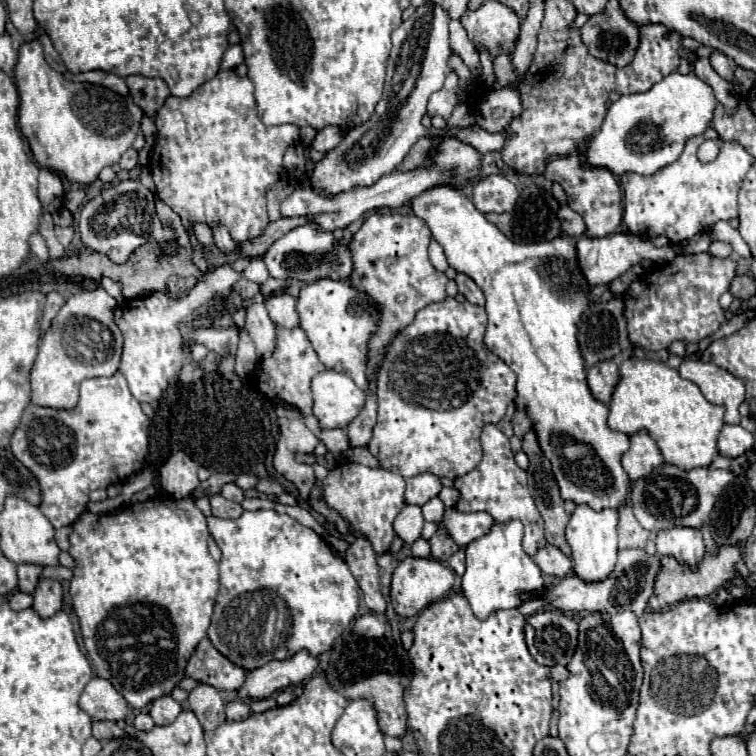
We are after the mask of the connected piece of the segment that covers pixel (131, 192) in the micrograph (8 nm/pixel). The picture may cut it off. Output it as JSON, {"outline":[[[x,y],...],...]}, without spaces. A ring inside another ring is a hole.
{"outline":[[[122,180],[108,190],[102,190],[100,196],[92,198],[84,204],[80,222],[78,222],[80,238],[84,246],[94,252],[106,254],[112,262],[126,262],[126,258],[142,244],[156,240],[168,240],[174,232],[162,228],[158,214],[154,210],[154,192],[144,188],[138,180]]]}

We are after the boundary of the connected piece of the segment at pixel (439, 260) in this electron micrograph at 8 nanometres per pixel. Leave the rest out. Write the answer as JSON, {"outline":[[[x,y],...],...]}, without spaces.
{"outline":[[[434,238],[430,240],[428,255],[432,266],[434,266],[436,270],[442,270],[442,272],[448,270],[448,260],[446,260],[446,256],[444,256],[444,252],[442,252],[442,246],[440,246]]]}

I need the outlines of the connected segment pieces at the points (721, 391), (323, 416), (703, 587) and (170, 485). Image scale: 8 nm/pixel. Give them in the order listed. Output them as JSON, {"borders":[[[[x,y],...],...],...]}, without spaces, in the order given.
{"borders":[[[[682,360],[678,372],[682,378],[698,384],[706,400],[726,406],[724,420],[728,424],[740,422],[738,406],[744,402],[744,382],[738,376],[712,362],[702,360]]],[[[324,370],[314,376],[314,416],[320,428],[346,428],[364,408],[366,392],[360,390],[348,374]]],[[[724,544],[718,546],[718,554],[704,554],[702,562],[696,566],[684,566],[672,556],[662,558],[662,574],[658,574],[658,582],[654,588],[654,596],[650,598],[650,608],[652,610],[664,610],[672,604],[678,604],[686,598],[706,598],[712,592],[718,590],[718,586],[724,586],[728,580],[736,578],[738,570],[736,564],[744,560],[744,548],[740,544]]],[[[176,452],[176,454],[172,454],[172,456],[166,460],[166,464],[160,468],[160,484],[162,484],[162,488],[164,488],[170,496],[174,496],[174,498],[186,498],[186,496],[192,494],[192,490],[200,484],[196,472],[198,472],[198,464],[196,464],[188,454]]]]}

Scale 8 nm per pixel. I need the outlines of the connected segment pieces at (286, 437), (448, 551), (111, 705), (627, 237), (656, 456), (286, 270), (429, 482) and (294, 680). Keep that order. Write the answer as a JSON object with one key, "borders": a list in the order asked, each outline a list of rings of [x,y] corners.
{"borders":[[[[278,404],[278,426],[280,426],[280,440],[276,444],[274,454],[274,468],[286,480],[294,482],[300,496],[306,500],[316,478],[310,464],[298,462],[296,452],[314,452],[318,446],[318,438],[306,428],[304,416],[300,410],[292,410],[290,404]]],[[[438,530],[432,538],[430,538],[430,546],[432,546],[432,556],[440,562],[448,562],[448,558],[458,550],[456,542],[444,532],[444,530]]],[[[92,678],[82,696],[78,706],[92,718],[92,720],[124,720],[128,712],[128,702],[118,694],[118,690],[104,678]]],[[[616,232],[612,236],[604,236],[604,238],[578,238],[576,242],[576,250],[578,250],[578,260],[582,266],[582,272],[586,274],[586,280],[590,282],[590,286],[596,284],[610,284],[614,278],[622,276],[630,266],[634,266],[638,260],[652,260],[652,262],[672,262],[676,256],[676,250],[672,244],[666,244],[662,248],[658,248],[650,236],[646,234],[632,234],[632,232]]],[[[646,430],[630,434],[630,448],[622,454],[622,468],[630,480],[638,480],[650,470],[658,470],[664,464],[664,458]]],[[[306,224],[284,234],[264,254],[264,262],[272,278],[280,278],[280,280],[296,278],[300,282],[314,282],[320,278],[346,280],[354,270],[350,248],[340,240],[336,240],[334,232],[322,232],[316,224]]],[[[418,474],[414,478],[406,480],[406,504],[416,504],[416,506],[424,506],[430,498],[438,496],[442,484],[440,478],[434,474]]],[[[300,650],[294,656],[284,660],[270,660],[268,664],[250,672],[246,678],[246,686],[238,690],[242,698],[268,698],[276,690],[284,690],[288,686],[296,686],[312,676],[318,668],[318,658],[308,650]]]]}

